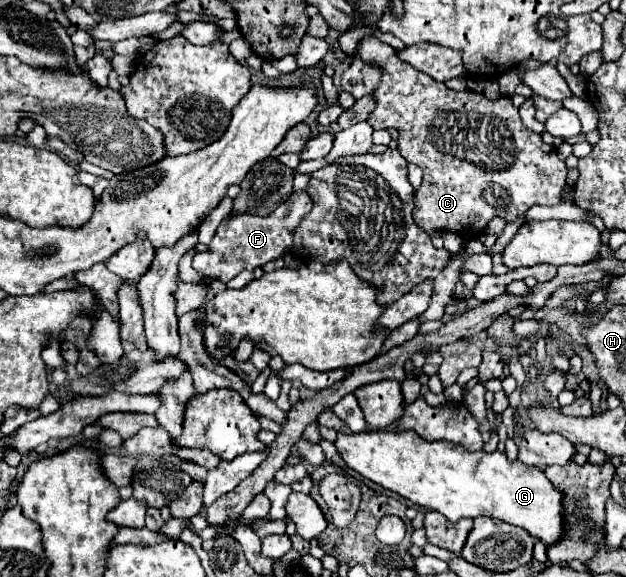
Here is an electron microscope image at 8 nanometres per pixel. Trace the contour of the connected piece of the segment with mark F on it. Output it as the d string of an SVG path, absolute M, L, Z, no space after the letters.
M302 190L302 192L290 194L290 200L280 204L266 218L252 216L252 214L240 214L240 216L226 218L220 224L214 240L210 242L210 250L194 256L194 262L192 262L194 270L200 272L204 278L228 282L242 270L252 272L254 268L258 268L258 266L262 266L274 258L284 256L292 246L292 230L310 212L310 208L312 208L312 200L306 194L306 190Z

